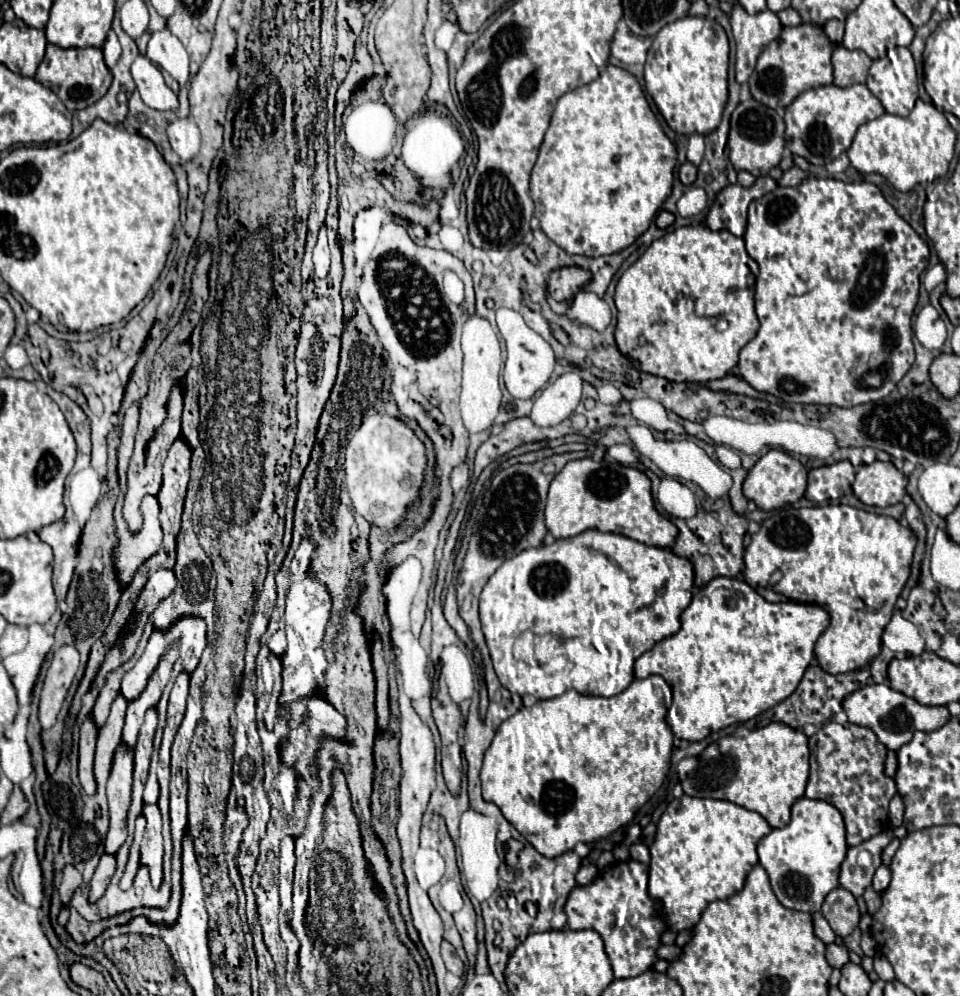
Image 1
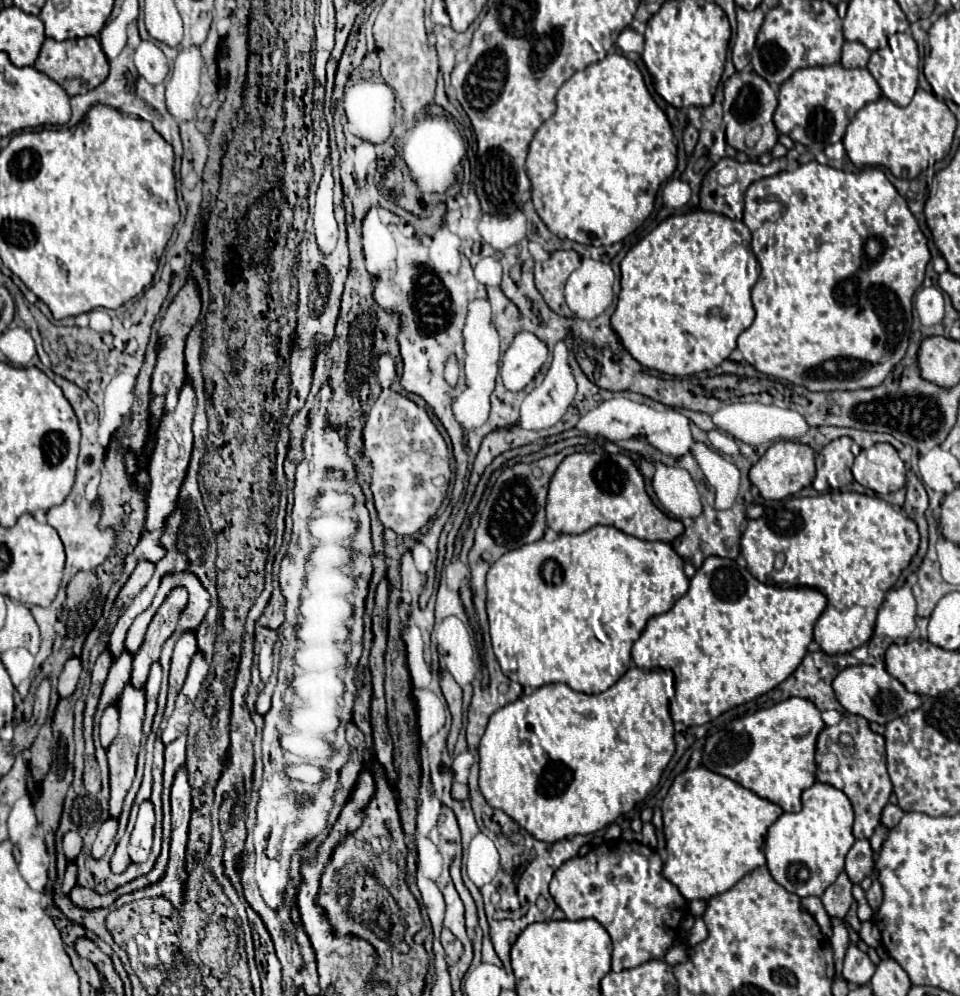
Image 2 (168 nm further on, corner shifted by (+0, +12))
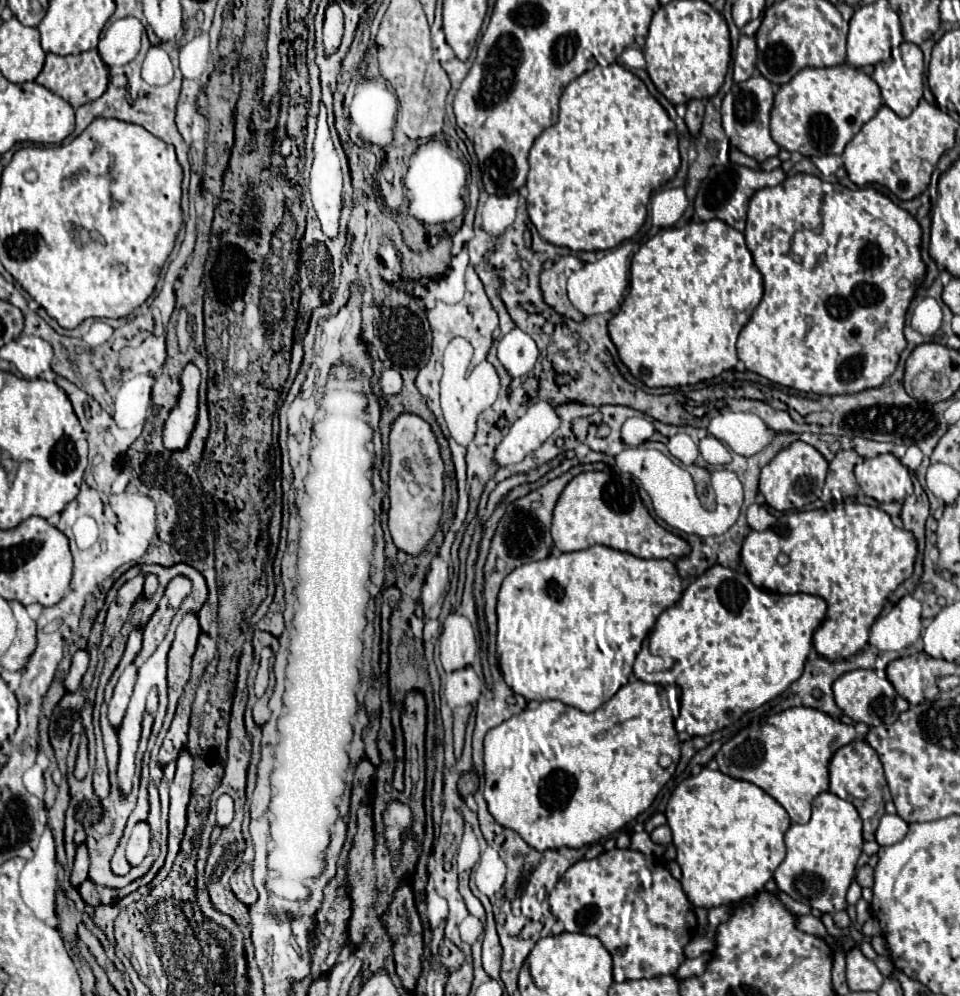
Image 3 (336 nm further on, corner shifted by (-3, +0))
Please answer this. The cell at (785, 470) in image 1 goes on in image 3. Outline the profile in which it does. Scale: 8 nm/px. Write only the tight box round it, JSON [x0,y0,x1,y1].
[759,440,827,510]

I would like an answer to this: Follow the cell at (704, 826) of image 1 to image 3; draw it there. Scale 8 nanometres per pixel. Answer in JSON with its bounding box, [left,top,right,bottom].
[665,768,791,908]

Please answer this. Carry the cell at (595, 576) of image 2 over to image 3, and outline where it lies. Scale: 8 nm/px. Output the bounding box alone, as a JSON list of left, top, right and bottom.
[497,546,683,712]

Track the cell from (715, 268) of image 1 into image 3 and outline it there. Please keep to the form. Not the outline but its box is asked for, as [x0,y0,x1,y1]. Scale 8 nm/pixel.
[609,220,763,388]

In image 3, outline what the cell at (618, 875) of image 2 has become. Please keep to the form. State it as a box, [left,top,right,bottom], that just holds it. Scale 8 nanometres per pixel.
[549,850,697,980]

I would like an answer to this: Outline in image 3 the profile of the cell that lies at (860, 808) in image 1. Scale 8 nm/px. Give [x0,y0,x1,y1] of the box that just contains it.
[829,740,891,842]

